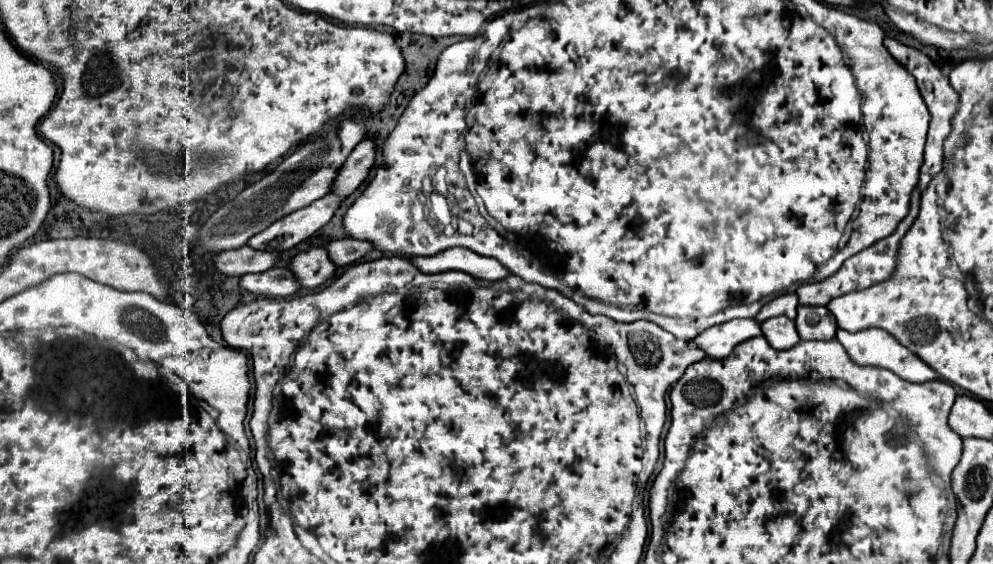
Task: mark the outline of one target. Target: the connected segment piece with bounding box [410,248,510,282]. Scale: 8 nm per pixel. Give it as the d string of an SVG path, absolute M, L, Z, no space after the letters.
M448 248L436 256L418 256L418 258L410 258L414 262L416 268L420 268L426 274L438 274L438 272L448 272L448 270L460 270L466 272L474 278L482 278L482 280L502 280L506 278L510 272L492 258L468 252L466 248Z

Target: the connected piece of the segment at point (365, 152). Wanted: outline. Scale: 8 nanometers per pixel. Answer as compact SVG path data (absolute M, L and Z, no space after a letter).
M374 138L362 140L360 146L356 146L354 152L350 154L350 158L346 160L344 168L340 170L340 176L336 178L332 192L340 194L340 196L350 196L366 180L370 168L376 162L376 154L378 154L378 146L376 146Z

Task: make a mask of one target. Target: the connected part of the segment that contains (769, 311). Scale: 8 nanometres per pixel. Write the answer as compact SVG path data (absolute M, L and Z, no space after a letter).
M784 294L784 296L778 296L774 300L770 300L756 316L758 322L764 322L768 318L774 318L774 316L788 316L790 320L796 318L796 308L798 308L798 296L796 294Z

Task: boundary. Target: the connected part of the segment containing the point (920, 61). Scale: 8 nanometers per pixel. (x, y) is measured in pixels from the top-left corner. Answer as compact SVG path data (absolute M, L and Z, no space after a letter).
M886 38L884 40L884 46L888 48L888 52L916 78L918 82L918 90L930 110L930 130L928 130L928 140L926 140L926 148L924 148L924 162L920 166L920 182L918 184L928 184L932 180L934 174L938 174L942 170L942 144L946 140L946 136L950 134L950 120L952 116L956 114L956 106L958 106L958 96L956 92L952 90L948 78L940 72L940 68L926 56L922 54L920 50L916 48L910 48L910 46L904 46L900 44L898 40L892 40L892 38Z

